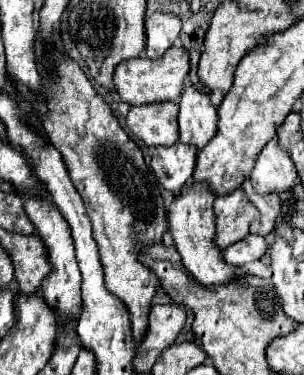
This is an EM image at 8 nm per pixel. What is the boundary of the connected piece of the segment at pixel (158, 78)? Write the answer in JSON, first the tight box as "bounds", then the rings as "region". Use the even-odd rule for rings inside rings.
{"bounds":[113,48,191,106],"region":[[[169,48],[159,60],[149,60],[139,56],[121,62],[113,74],[113,86],[115,92],[119,94],[119,100],[131,106],[153,104],[153,102],[177,102],[181,98],[183,84],[189,74],[189,66],[191,66],[189,54],[183,48]]]}

